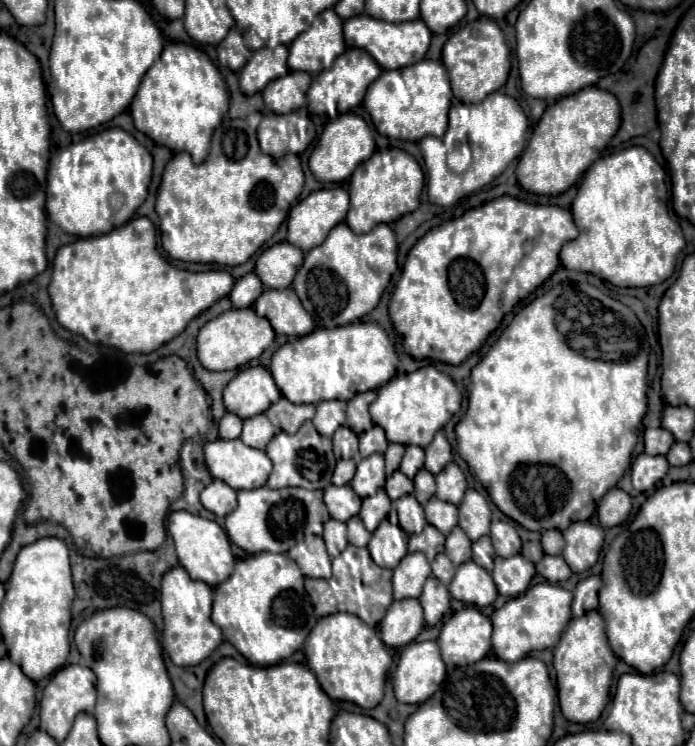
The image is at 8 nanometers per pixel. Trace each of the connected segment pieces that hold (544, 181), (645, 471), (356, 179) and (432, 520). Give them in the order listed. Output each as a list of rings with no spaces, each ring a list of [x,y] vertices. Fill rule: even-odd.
[[[588,86],[568,98],[560,98],[556,104],[546,108],[540,122],[536,124],[532,138],[518,160],[516,176],[524,190],[534,194],[556,196],[574,186],[600,152],[606,148],[610,138],[620,126],[620,104],[614,94]]]
[[[640,454],[636,456],[632,464],[632,484],[638,492],[652,490],[668,472],[668,460],[666,456],[648,456]]]
[[[400,148],[378,149],[368,162],[362,162],[348,184],[350,208],[346,224],[356,234],[366,234],[376,224],[392,224],[408,212],[414,212],[420,204],[420,192],[424,188],[424,172],[420,164]]]
[[[436,496],[430,498],[430,502],[424,506],[426,520],[434,528],[438,528],[442,534],[448,534],[458,524],[458,508],[450,502],[440,502]]]

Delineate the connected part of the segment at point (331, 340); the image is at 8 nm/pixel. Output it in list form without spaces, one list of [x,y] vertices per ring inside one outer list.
[[[352,322],[338,328],[318,328],[304,338],[280,346],[270,362],[276,386],[296,404],[324,400],[350,400],[358,392],[384,386],[398,366],[398,356],[388,334],[376,322]]]

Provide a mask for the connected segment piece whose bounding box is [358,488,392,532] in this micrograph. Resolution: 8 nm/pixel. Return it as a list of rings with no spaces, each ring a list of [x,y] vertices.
[[[380,488],[372,498],[364,498],[362,500],[362,510],[360,510],[360,518],[366,526],[368,532],[374,532],[376,526],[388,516],[390,512],[390,498],[384,494],[384,488]]]

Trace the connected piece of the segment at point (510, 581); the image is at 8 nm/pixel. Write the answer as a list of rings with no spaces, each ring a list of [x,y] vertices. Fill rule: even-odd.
[[[516,554],[512,558],[494,558],[492,578],[502,596],[518,596],[526,592],[532,582],[532,576],[534,564],[528,562],[522,554]]]

